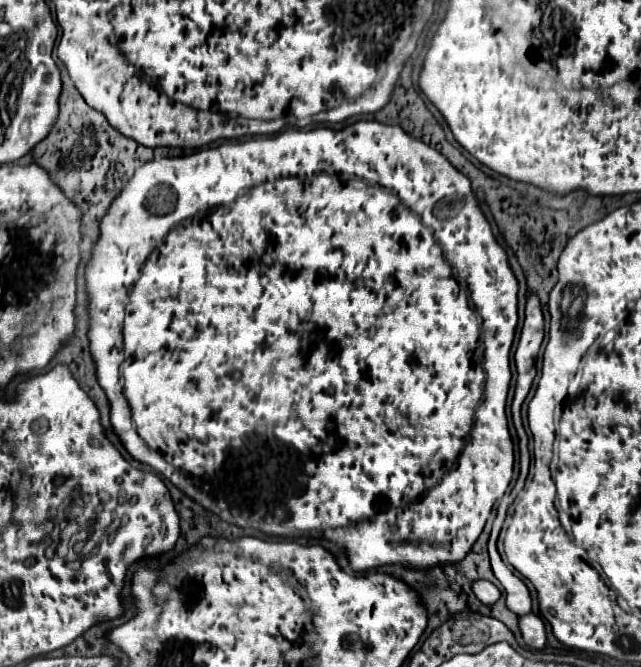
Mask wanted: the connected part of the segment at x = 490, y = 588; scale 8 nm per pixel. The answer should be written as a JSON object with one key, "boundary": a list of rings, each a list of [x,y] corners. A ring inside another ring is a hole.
{"boundary":[[[476,580],[476,584],[472,586],[472,590],[474,590],[476,598],[478,598],[482,604],[486,604],[486,606],[492,606],[492,604],[498,602],[498,598],[500,598],[500,590],[498,590],[494,584],[486,582],[486,580]]]}

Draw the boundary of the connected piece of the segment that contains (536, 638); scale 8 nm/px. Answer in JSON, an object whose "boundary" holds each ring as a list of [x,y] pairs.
{"boundary":[[[526,614],[520,618],[520,632],[528,646],[538,650],[546,646],[546,626],[536,614]]]}

